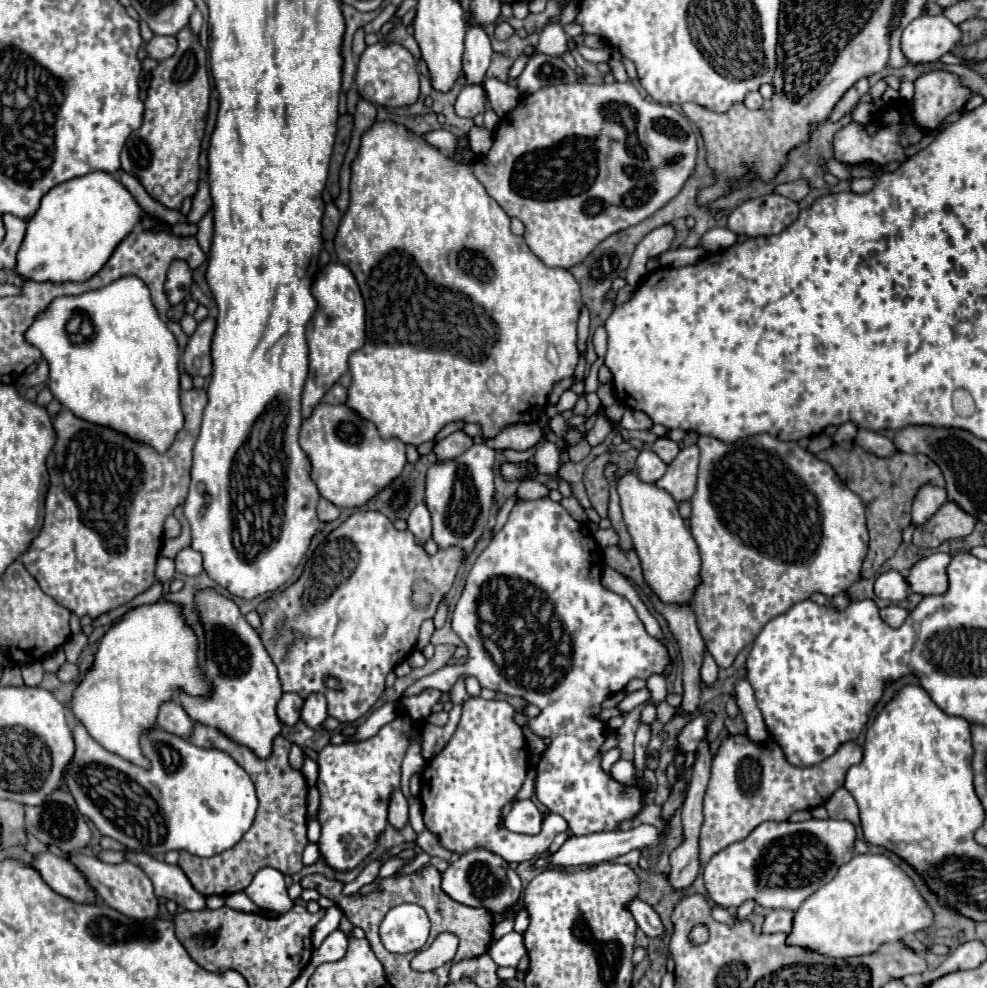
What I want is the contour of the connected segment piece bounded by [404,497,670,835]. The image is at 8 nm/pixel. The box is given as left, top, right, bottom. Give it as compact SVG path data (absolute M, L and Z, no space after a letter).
M548 497L516 503L506 525L476 559L452 613L452 629L470 651L466 663L448 665L448 671L438 669L410 685L404 693L416 695L422 689L448 693L460 677L474 675L482 687L516 695L536 705L540 715L532 719L530 727L542 737L552 737L552 741L538 761L534 793L550 813L558 813L568 821L572 835L614 831L624 821L634 819L646 805L646 791L642 787L618 783L602 769L602 745L608 721L600 721L598 713L606 697L622 691L632 679L648 679L652 673L662 673L670 661L666 647L646 633L630 601L602 585L602 569L602 549L590 529L574 521L560 503Z

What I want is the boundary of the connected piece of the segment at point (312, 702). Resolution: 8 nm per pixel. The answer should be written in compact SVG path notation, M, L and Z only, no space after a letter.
M314 693L312 697L308 697L308 699L304 701L302 721L304 721L310 729L314 729L314 731L322 731L326 719L328 719L326 697L324 697L322 693Z

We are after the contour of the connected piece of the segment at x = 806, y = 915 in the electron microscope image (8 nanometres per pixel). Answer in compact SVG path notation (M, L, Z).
M854 855L836 877L814 891L794 913L786 945L804 947L824 957L874 953L880 945L900 941L932 923L932 913L906 873L886 855Z

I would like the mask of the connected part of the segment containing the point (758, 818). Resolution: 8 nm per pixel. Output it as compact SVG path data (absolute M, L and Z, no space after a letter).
M728 735L720 743L718 753L712 759L712 777L710 777L706 795L704 795L702 829L708 831L708 835L720 835L722 837L720 849L724 849L730 843L736 843L736 841L748 837L748 833L764 821L786 821L798 809L812 809L812 807L824 805L828 801L828 797L844 785L846 771L860 761L862 761L862 747L856 741L848 741L848 743L840 745L840 749L832 757L818 763L816 769L800 769L800 767L788 763L782 747L772 737L758 743L758 741L748 739L746 735Z

